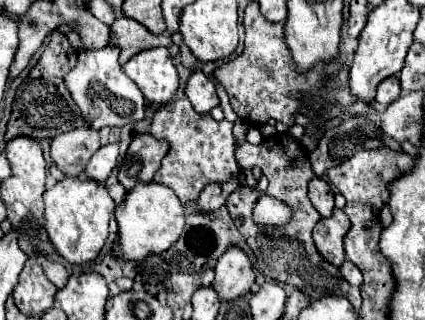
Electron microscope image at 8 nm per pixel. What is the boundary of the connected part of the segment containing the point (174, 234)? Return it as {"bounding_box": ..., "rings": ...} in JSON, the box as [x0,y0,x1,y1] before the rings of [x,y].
{"bounding_box":[115,183,185,261],"rings":[[[137,183],[131,191],[127,191],[123,203],[115,209],[115,219],[119,225],[119,247],[115,247],[115,255],[123,255],[123,259],[141,261],[149,253],[167,251],[179,237],[185,227],[185,209],[175,197],[173,189],[161,183]]]}

